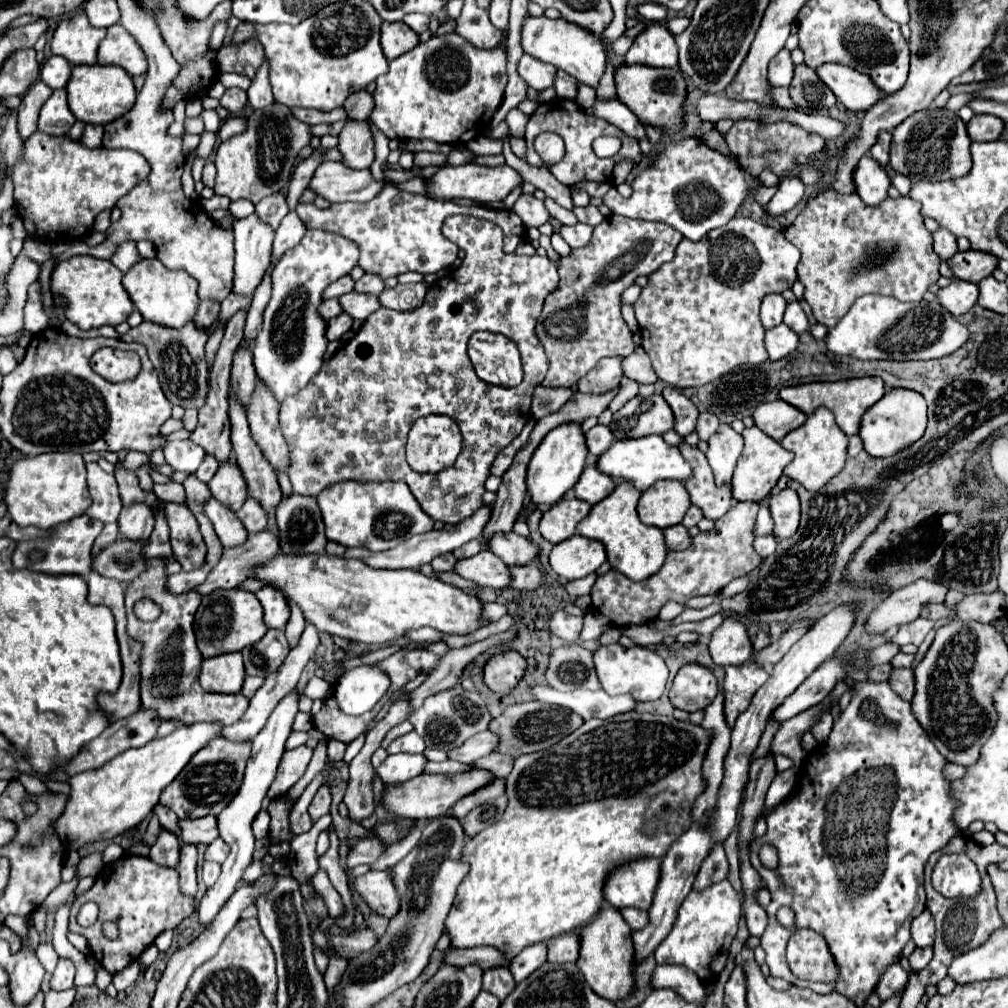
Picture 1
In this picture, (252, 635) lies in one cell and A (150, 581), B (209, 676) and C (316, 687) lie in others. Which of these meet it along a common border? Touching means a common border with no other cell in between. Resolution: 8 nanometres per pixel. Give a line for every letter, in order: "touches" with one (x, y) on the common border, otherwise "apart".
A: touches (193, 629)
B: touches (222, 654)
C: apart

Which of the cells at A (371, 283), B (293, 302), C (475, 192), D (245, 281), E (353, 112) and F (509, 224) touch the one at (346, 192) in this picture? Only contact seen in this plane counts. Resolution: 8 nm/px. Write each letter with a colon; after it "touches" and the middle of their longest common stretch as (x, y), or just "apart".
A: apart
B: apart
C: apart
D: apart
E: apart
F: touches (361, 202)

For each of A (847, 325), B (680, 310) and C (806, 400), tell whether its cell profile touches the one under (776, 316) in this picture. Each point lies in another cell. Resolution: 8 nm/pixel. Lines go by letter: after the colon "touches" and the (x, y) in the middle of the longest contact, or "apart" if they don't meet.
A: apart
B: touches (760, 307)
C: apart

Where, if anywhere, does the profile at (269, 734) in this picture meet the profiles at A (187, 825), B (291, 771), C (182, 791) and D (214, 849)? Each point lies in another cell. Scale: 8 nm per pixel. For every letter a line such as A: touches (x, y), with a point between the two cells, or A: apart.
A: touches (216, 825)
B: touches (275, 775)
C: touches (242, 780)
D: touches (228, 845)

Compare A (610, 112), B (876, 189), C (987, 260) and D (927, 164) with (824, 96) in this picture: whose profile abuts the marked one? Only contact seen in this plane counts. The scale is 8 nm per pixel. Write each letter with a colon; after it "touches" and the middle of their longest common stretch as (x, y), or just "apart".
A: apart
B: apart
C: apart
D: apart

